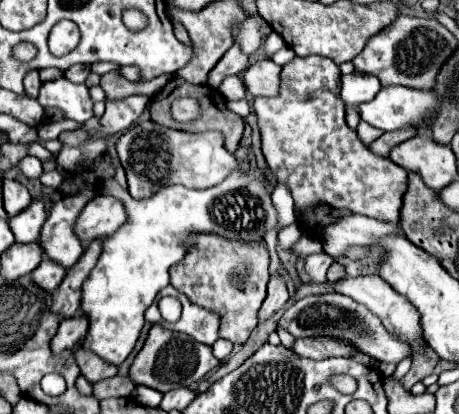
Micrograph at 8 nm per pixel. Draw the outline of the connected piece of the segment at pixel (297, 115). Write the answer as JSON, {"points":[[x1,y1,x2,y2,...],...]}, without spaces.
{"points":[[324,56,294,58,282,66,280,92,276,98,256,98,262,154,276,182,290,190,296,212,326,202,356,214,384,222,400,222,402,196,406,192,406,170,388,158,372,154,344,120,340,100,340,68]]}

